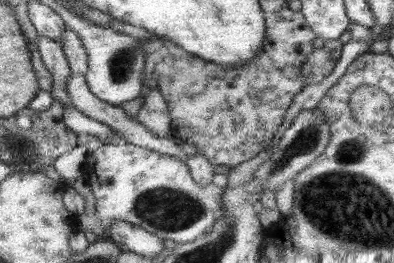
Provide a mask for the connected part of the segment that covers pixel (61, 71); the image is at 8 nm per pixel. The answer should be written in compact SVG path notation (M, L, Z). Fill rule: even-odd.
M41 35L39 46L43 60L55 77L54 95L56 100L60 100L65 105L66 109L70 106L74 106L71 95L67 90L69 77L74 74L74 71L66 55L63 43L51 37Z

